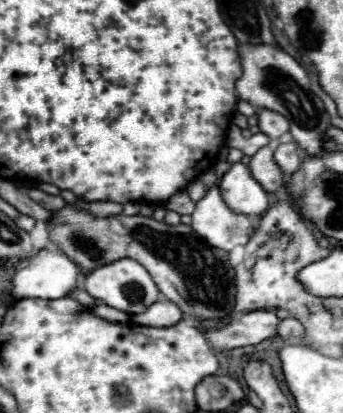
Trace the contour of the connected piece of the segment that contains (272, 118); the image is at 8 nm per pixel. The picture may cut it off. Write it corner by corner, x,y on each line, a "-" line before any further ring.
256,108
256,116
258,116
260,132
264,132
270,138
280,138
290,130
290,124
286,122
286,118
282,118
282,114
278,114
274,110

